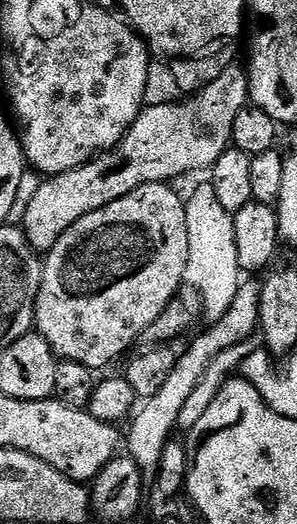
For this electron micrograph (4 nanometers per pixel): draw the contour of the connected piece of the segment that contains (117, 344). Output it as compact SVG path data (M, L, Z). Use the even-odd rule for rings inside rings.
M155 182L154 184L134 188L134 192L130 192L130 196L122 196L122 200L114 200L114 204L106 204L106 208L98 208L98 212L90 212L90 216L82 216L82 220L78 220L78 224L69 228L62 236L62 240L58 240L58 244L54 244L54 248L47 251L42 262L44 275L36 301L34 330L35 333L43 336L46 344L50 344L50 348L56 354L57 359L78 360L78 364L86 364L86 368L97 372L103 371L103 366L118 361L135 342L139 343L144 337L146 328L150 328L150 324L154 324L154 320L158 320L158 316L162 316L166 307L179 295L176 293L182 290L184 286L184 273L186 272L186 260L190 252L190 240L186 228L185 199L183 197L179 198L171 190L172 188L167 182Z

